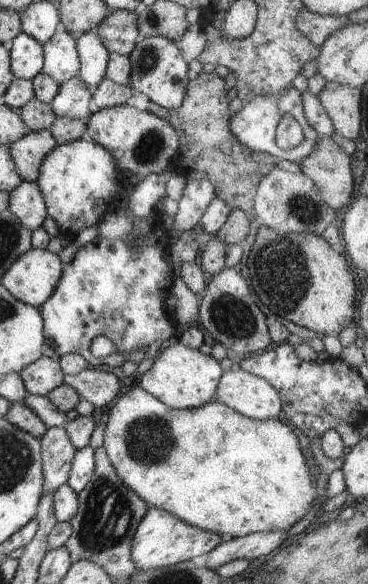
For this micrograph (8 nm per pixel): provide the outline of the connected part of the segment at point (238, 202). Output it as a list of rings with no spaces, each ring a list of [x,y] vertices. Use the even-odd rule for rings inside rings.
[[[215,71],[201,72],[188,82],[186,97],[180,107],[168,109],[150,102],[147,111],[166,119],[178,131],[180,147],[175,167],[178,173],[187,179],[210,181],[218,199],[228,203],[230,209],[241,209],[252,218],[256,189],[263,177],[277,166],[278,159],[264,152],[252,151],[236,141],[229,126],[231,115],[225,83]]]

